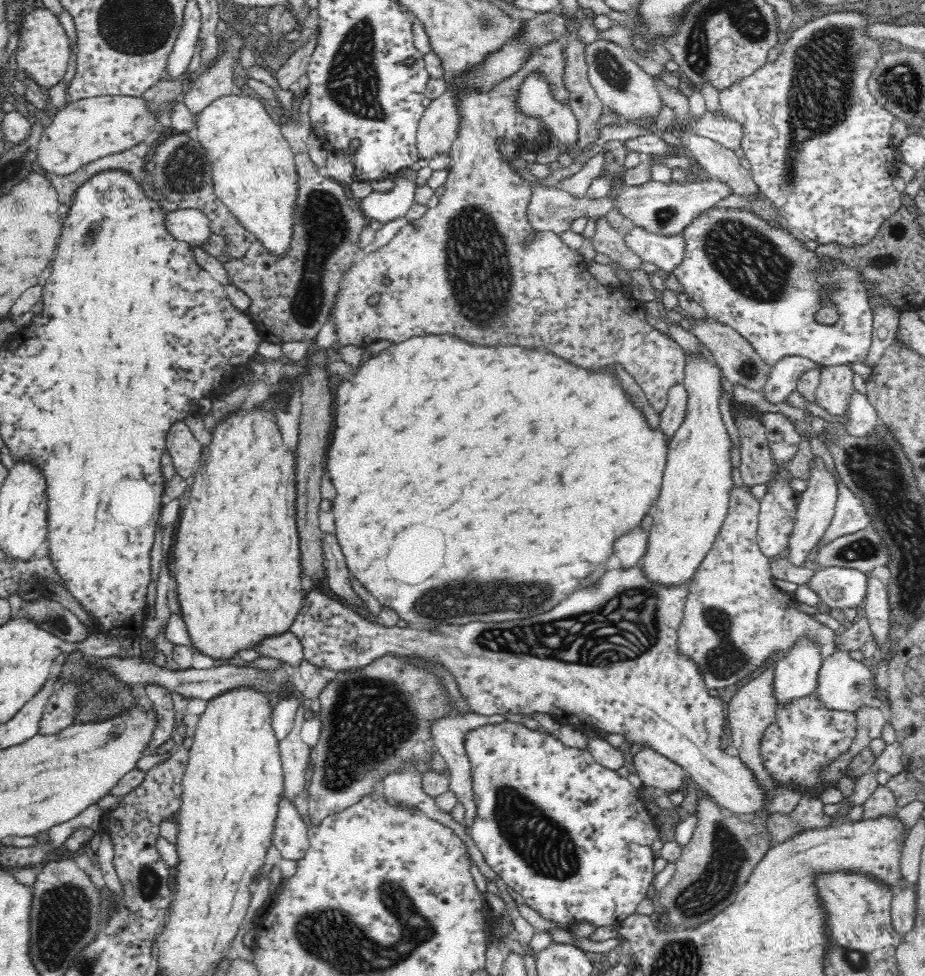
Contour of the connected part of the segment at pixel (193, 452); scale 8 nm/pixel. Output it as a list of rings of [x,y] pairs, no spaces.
[[[176,421],[168,430],[165,448],[174,464],[175,474],[191,481],[203,448],[184,421]]]

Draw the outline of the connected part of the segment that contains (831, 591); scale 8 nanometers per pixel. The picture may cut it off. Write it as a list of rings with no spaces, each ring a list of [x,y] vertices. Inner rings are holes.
[[[820,568],[805,585],[819,598],[823,609],[854,608],[861,604],[866,592],[866,575],[851,568]]]

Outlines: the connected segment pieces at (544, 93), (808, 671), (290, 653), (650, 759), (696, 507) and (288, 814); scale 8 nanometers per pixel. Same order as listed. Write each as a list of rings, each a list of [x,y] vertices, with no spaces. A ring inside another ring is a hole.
[[[532,74],[519,88],[520,110],[529,115],[540,117],[548,130],[560,144],[574,144],[577,139],[577,122],[570,105],[556,103],[549,94],[549,88],[543,78]]]
[[[798,642],[784,658],[773,665],[772,690],[777,706],[786,708],[800,698],[814,695],[817,674],[826,654],[811,642]]]
[[[289,631],[279,635],[270,635],[259,640],[251,649],[262,657],[276,658],[289,663],[292,667],[303,658],[301,644]]]
[[[646,746],[631,755],[631,759],[643,785],[658,788],[665,793],[681,790],[686,773],[672,759]]]
[[[702,343],[698,352],[686,352],[684,378],[681,384],[686,389],[687,401],[684,422],[671,436],[668,448],[668,462],[664,470],[660,496],[654,506],[653,522],[648,530],[647,552],[642,556],[640,566],[644,574],[654,582],[666,585],[692,581],[695,570],[712,549],[723,522],[728,514],[734,480],[732,480],[732,450],[734,443],[722,422],[720,402],[724,396],[724,373],[710,348]]]
[[[283,792],[277,817],[275,818],[272,844],[280,850],[282,858],[288,860],[299,861],[306,854],[309,847],[309,827],[306,825],[305,817],[300,816],[300,813],[301,811],[294,806],[293,800]]]

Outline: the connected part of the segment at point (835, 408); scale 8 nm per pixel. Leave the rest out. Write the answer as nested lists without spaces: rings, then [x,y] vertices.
[[[850,364],[821,368],[820,384],[816,390],[817,405],[826,414],[840,415],[847,407],[848,395],[854,391],[854,372]]]

